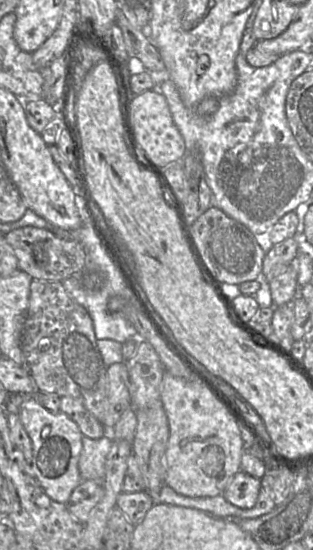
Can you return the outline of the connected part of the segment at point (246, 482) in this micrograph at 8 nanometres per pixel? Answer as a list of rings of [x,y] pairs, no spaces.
[[[240,470],[230,480],[223,495],[234,506],[250,509],[255,506],[260,491],[261,479]]]

